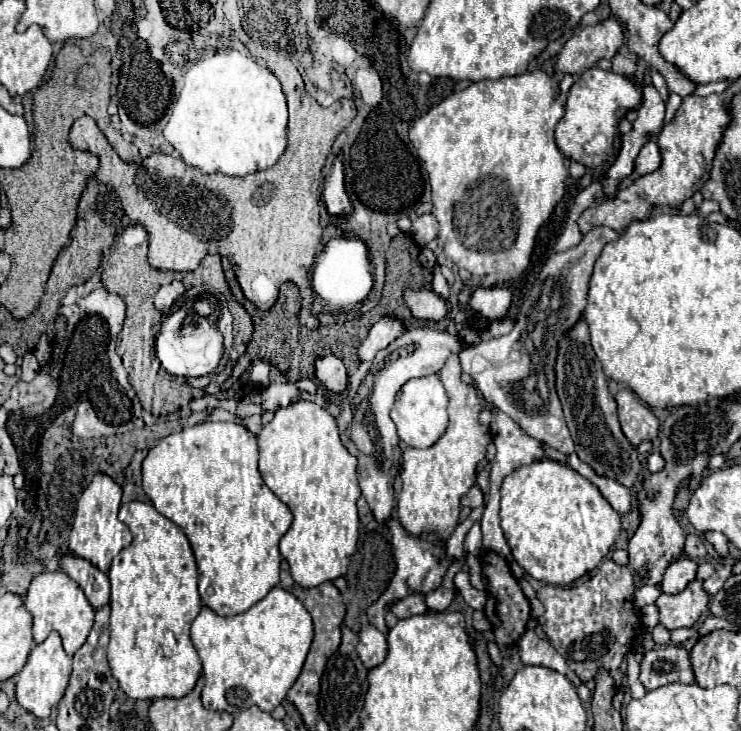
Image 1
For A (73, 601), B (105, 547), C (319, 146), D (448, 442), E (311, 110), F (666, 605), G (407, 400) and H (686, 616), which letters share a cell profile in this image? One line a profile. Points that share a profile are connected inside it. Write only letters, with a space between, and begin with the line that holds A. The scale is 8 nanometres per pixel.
A
B
C E
D
F H
G

